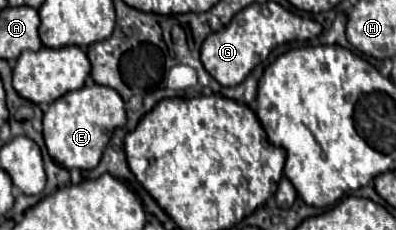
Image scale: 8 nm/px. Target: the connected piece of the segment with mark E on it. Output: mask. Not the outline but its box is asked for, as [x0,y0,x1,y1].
[43,84,125,170]

